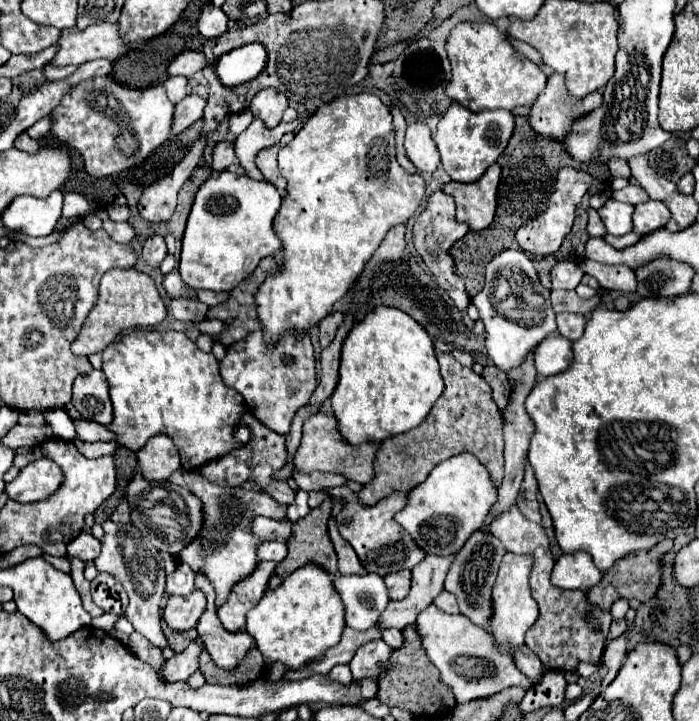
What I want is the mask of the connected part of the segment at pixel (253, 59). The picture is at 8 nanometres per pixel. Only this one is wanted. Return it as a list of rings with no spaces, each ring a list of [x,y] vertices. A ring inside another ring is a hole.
[[[259,43],[225,53],[215,61],[215,73],[223,85],[241,85],[255,79],[267,63],[267,53]]]

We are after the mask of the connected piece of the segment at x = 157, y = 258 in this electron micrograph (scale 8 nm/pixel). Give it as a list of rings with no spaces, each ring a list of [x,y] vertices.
[[[153,235],[153,237],[147,237],[145,245],[143,245],[143,257],[145,261],[151,265],[151,267],[159,267],[161,261],[165,259],[167,255],[167,245],[165,245],[165,239],[161,235]]]

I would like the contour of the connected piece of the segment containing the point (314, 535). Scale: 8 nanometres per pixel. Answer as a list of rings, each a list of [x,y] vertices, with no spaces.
[[[323,501],[323,505],[319,505],[317,509],[311,509],[303,519],[293,523],[291,537],[287,539],[289,555],[277,565],[277,569],[275,569],[275,573],[273,573],[271,581],[269,581],[271,589],[277,587],[287,575],[291,575],[295,569],[299,569],[305,563],[317,563],[325,571],[329,571],[331,575],[337,575],[337,555],[335,555],[335,549],[331,545],[329,533],[327,533],[327,521],[331,519],[331,509],[333,509],[333,501]]]

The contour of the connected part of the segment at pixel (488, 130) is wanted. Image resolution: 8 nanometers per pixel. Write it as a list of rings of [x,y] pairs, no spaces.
[[[453,103],[437,125],[433,141],[441,153],[441,165],[449,177],[457,183],[473,183],[483,177],[483,173],[497,161],[497,157],[507,147],[513,133],[513,115],[505,109],[487,109],[473,113],[467,107]]]

